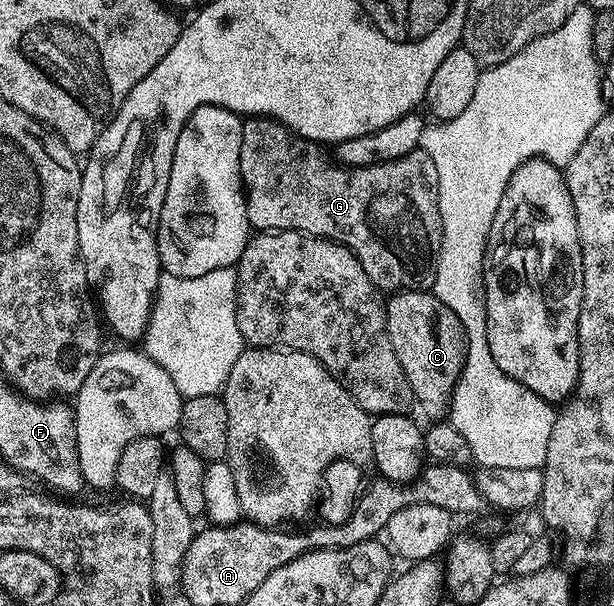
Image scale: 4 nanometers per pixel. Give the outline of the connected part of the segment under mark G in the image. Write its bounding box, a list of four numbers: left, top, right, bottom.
[240,117,442,293]

